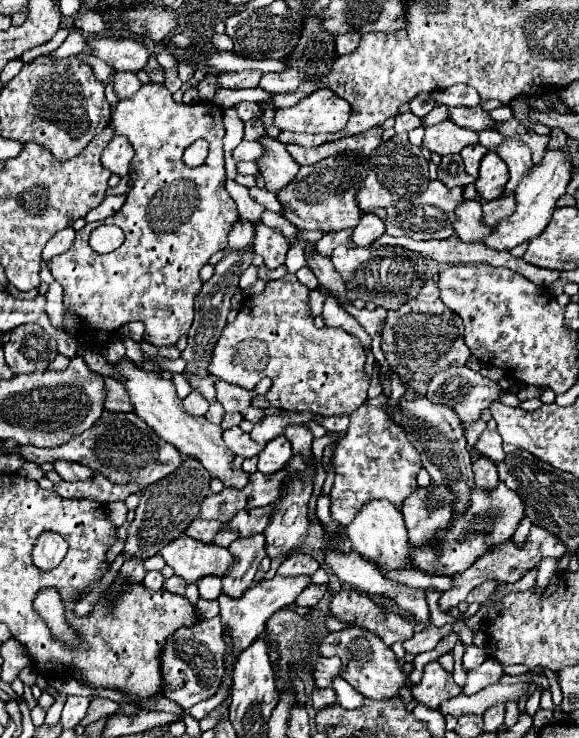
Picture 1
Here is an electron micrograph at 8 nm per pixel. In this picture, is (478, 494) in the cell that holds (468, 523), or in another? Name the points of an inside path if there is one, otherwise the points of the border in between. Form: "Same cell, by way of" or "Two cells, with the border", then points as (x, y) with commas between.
Same cell, by way of (479, 520)

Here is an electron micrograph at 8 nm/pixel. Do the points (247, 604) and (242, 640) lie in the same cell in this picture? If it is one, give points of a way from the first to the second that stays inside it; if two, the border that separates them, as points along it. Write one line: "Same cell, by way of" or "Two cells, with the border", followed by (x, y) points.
Same cell, by way of (246, 637)

